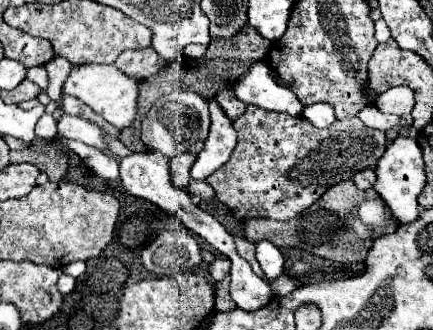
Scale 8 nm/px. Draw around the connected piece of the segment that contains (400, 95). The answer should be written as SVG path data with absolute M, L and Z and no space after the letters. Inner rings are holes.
M397 86L397 88L389 88L387 92L379 94L375 98L375 106L385 112L385 114L395 114L395 116L407 116L413 110L415 98L413 92L405 86Z

